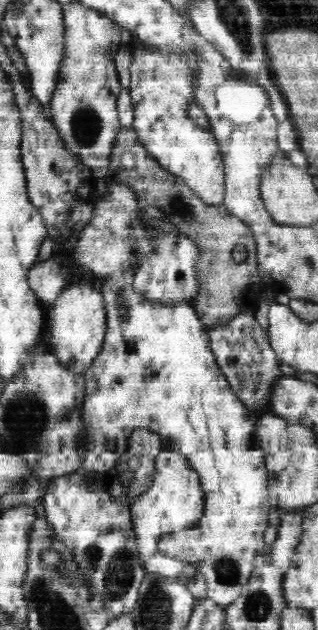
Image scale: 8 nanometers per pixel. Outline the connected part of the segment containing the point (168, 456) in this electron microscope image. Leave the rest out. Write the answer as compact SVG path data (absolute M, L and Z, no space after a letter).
M179 451L160 453L156 464L159 469L156 484L130 509L137 555L147 575L184 584L193 593L197 603L202 603L208 600L208 590L204 578L196 571L195 565L166 554L160 550L158 541L165 535L197 526L205 510L204 490L201 488L198 473L190 468L189 461Z

